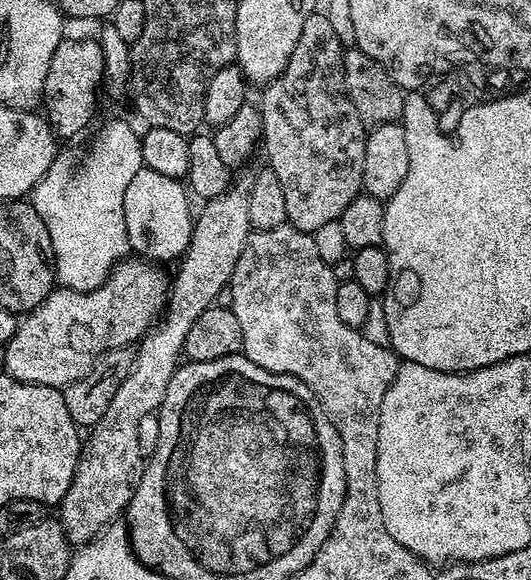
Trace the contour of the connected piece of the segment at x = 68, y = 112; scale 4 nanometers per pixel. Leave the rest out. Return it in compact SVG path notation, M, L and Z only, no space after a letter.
M72 36L62 40L55 50L55 56L51 58L43 87L43 114L54 134L62 139L73 138L88 128L93 118L93 105L97 102L97 90L99 94L104 76L100 41L93 39L92 42L89 38Z

